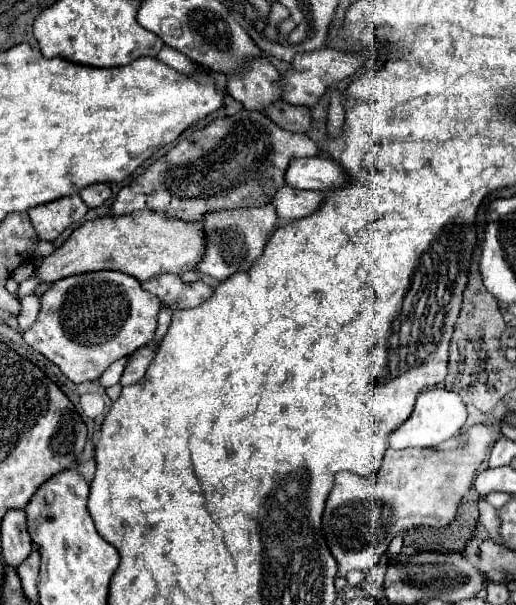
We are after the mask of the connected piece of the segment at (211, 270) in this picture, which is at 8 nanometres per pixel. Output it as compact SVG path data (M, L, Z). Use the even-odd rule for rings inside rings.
M268 203L264 207L254 207L252 211L224 211L216 215L206 215L202 223L208 235L208 249L204 259L198 263L198 271L216 277L218 281L228 279L238 271L248 271L254 261L262 255L262 249L270 237L270 229L276 225L276 209Z

